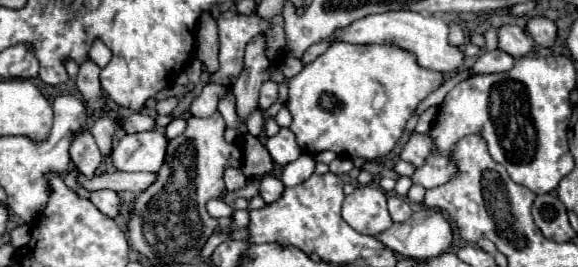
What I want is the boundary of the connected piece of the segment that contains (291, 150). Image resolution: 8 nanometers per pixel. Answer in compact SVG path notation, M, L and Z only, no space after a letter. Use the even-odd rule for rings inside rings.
M281 128L277 136L267 138L265 148L269 150L273 162L277 162L277 164L281 164L281 166L285 166L285 164L297 160L297 158L301 156L301 152L303 152L303 150L297 146L297 142L295 142L295 138L293 138L293 132L291 132L289 128Z

